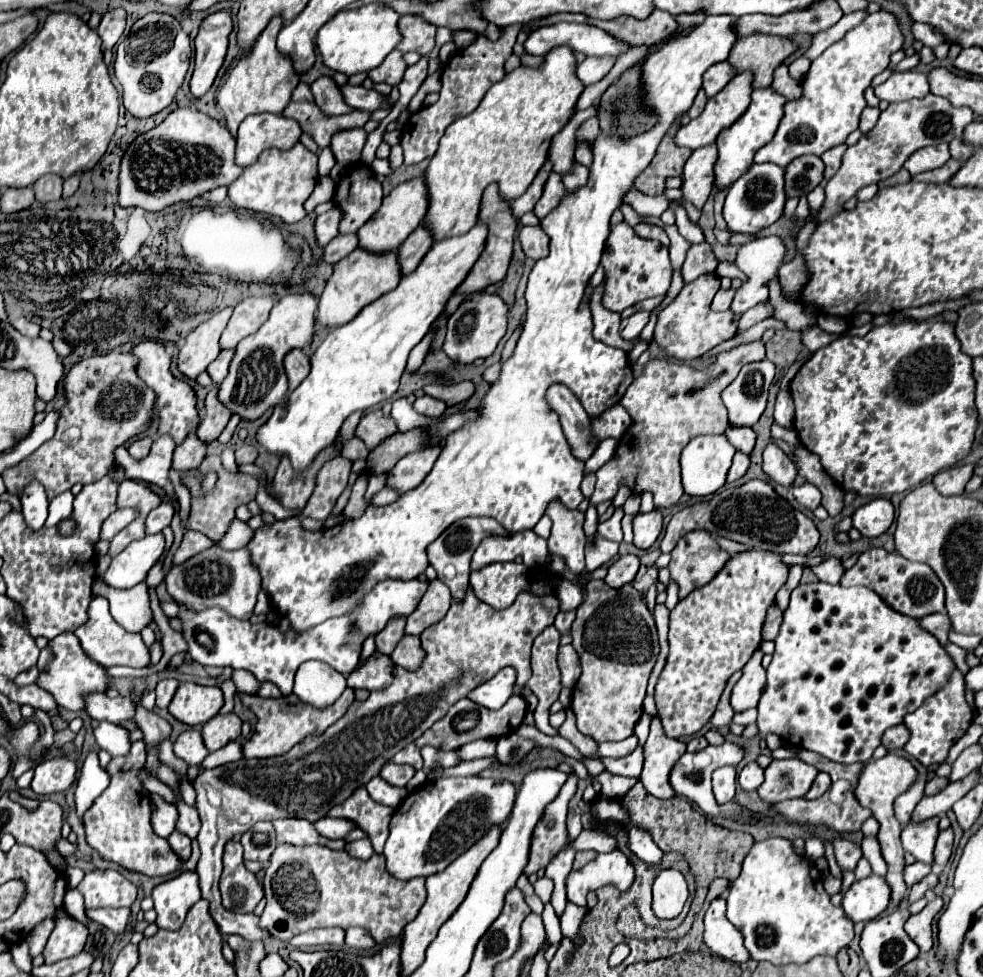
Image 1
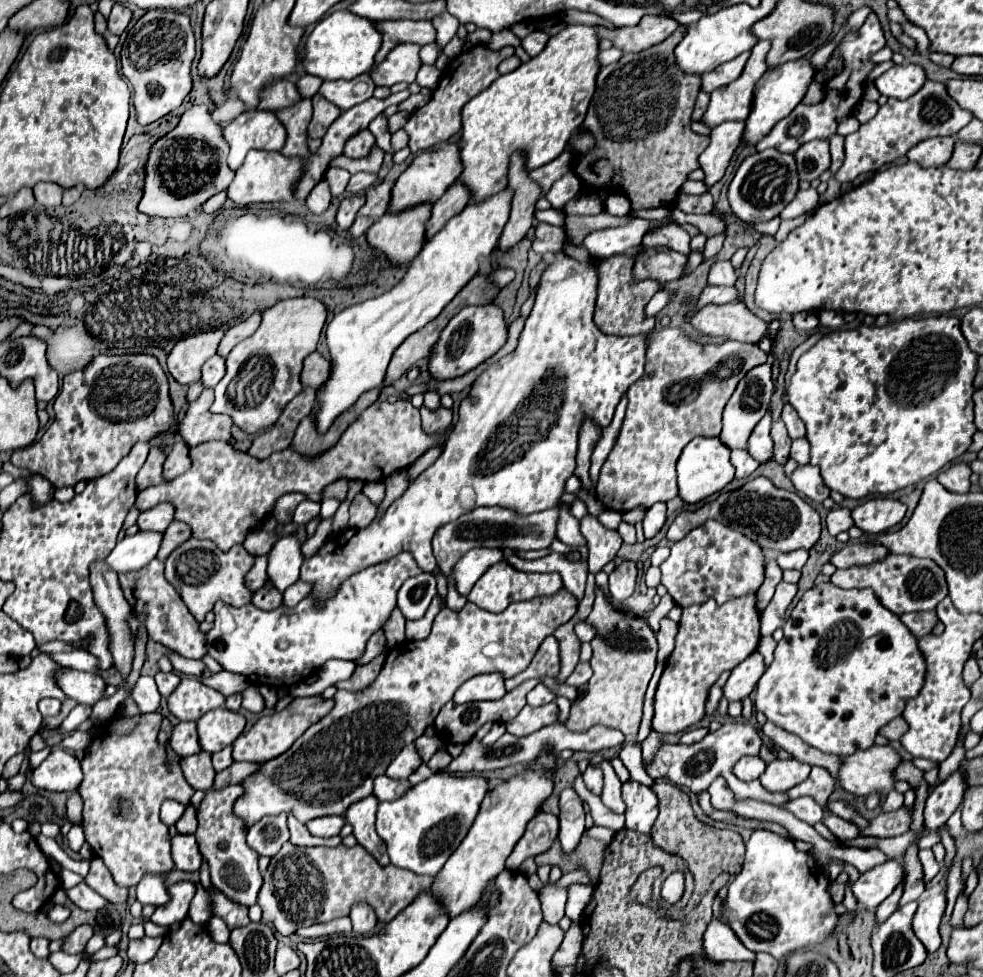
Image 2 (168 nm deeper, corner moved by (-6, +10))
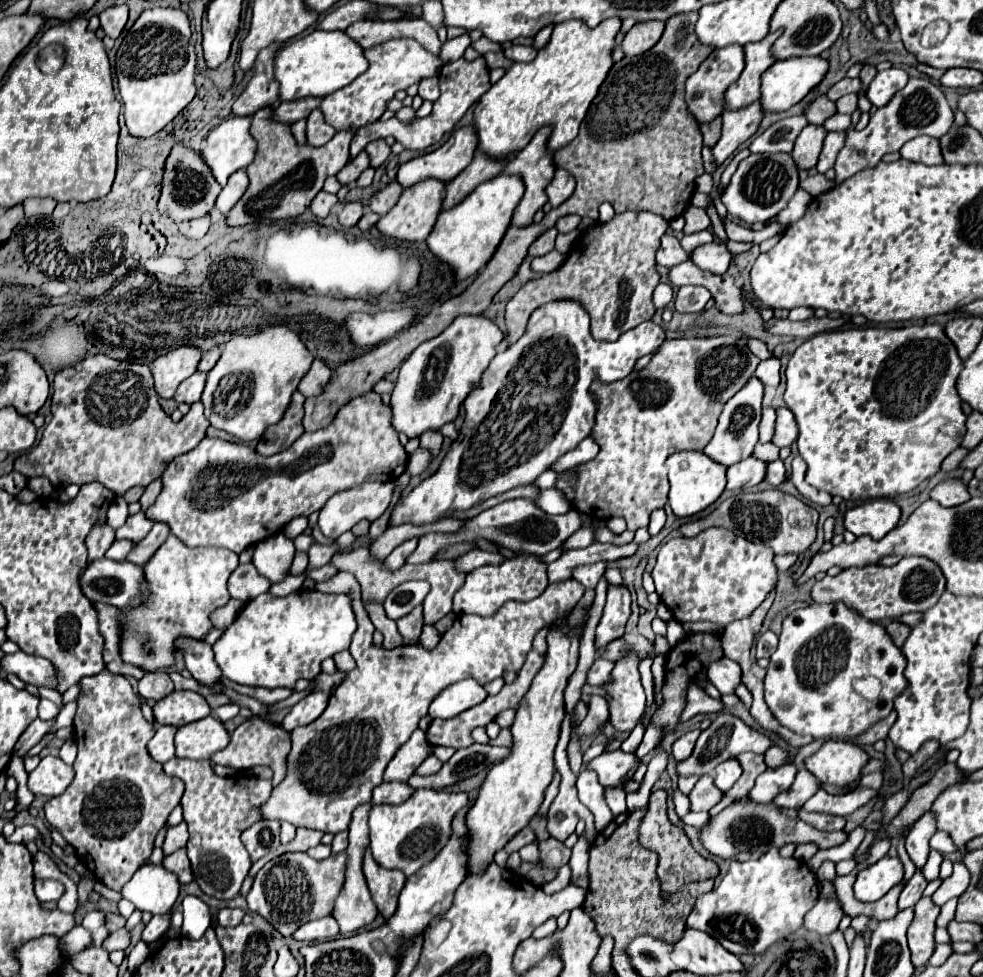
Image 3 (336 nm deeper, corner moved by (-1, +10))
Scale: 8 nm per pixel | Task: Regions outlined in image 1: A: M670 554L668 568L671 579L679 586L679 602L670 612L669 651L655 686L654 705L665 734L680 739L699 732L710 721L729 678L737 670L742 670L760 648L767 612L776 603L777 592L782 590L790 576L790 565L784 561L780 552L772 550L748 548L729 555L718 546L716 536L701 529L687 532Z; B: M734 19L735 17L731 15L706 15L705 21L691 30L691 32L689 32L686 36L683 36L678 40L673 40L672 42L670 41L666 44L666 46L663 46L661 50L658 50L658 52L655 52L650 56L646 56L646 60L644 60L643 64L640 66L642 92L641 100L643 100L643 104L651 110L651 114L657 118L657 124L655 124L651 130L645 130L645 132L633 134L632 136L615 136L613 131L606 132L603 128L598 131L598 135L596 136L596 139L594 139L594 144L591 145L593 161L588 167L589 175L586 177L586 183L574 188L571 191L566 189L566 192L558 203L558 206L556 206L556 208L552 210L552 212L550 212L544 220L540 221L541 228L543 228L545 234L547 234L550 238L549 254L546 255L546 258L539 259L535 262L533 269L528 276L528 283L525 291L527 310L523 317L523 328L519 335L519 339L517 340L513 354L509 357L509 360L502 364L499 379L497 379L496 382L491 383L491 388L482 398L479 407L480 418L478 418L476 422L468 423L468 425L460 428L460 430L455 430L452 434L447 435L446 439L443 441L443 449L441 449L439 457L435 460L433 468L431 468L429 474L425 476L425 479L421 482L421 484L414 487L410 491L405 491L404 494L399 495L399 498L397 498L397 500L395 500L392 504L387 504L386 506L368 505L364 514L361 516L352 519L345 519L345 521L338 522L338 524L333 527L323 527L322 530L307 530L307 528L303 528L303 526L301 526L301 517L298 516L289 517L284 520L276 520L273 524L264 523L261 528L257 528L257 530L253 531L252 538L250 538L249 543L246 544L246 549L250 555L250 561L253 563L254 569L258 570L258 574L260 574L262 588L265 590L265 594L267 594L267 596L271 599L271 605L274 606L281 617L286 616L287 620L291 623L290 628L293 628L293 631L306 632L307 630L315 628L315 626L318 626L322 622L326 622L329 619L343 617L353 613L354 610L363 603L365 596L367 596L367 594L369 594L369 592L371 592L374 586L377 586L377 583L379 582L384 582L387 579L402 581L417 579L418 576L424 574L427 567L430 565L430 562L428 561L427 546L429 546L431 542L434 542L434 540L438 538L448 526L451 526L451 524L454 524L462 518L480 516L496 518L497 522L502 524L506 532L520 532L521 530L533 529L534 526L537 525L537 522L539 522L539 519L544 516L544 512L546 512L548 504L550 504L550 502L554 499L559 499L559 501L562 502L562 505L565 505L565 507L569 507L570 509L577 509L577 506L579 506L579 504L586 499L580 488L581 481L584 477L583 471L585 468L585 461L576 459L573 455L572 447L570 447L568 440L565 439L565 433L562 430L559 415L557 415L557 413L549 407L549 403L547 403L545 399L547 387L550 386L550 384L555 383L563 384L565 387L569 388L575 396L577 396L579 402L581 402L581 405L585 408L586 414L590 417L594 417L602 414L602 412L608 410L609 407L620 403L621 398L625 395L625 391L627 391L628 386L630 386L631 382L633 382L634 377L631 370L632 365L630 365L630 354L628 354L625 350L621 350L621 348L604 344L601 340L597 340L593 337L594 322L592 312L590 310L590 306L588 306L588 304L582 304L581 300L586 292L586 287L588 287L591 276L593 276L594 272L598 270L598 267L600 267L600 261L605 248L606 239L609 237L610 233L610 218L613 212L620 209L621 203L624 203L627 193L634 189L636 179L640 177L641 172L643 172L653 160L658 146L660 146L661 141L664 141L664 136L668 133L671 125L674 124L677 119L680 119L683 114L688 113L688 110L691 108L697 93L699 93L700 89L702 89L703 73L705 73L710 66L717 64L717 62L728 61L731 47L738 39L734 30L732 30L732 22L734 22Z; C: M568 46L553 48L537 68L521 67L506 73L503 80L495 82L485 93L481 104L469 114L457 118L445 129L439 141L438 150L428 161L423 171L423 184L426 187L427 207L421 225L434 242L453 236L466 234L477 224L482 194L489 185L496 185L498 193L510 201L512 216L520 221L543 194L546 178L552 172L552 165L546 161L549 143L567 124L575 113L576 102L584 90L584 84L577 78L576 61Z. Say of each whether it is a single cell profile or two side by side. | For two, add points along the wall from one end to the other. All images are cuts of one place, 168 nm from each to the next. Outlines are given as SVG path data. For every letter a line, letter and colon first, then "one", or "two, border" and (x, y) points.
A: two, border (730, 555), (709, 581), (691, 590), (679, 599)
B: one
C: two, border (546, 161), (536, 171), (535, 176), (526, 189), (510, 201)

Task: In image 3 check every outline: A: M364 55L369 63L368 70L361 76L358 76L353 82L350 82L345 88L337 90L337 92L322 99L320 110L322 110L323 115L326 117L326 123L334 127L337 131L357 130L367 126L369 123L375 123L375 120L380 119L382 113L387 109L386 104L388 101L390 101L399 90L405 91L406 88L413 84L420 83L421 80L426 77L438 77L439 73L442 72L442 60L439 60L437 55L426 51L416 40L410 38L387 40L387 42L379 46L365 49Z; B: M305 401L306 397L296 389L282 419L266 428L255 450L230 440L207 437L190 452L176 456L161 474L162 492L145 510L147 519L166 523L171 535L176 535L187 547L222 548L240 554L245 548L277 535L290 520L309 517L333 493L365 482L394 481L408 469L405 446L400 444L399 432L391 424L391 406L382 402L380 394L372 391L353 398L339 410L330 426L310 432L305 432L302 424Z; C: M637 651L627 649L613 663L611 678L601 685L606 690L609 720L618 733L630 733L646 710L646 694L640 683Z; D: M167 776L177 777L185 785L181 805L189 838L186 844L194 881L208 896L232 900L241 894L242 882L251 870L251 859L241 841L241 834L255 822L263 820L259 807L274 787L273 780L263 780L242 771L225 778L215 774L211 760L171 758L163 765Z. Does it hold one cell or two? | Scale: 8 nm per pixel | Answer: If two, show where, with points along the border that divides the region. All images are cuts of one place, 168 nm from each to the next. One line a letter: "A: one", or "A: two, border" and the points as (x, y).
A: one
B: two, border (304, 431), (287, 447), (269, 456), (261, 455), (255, 448)
C: one
D: one

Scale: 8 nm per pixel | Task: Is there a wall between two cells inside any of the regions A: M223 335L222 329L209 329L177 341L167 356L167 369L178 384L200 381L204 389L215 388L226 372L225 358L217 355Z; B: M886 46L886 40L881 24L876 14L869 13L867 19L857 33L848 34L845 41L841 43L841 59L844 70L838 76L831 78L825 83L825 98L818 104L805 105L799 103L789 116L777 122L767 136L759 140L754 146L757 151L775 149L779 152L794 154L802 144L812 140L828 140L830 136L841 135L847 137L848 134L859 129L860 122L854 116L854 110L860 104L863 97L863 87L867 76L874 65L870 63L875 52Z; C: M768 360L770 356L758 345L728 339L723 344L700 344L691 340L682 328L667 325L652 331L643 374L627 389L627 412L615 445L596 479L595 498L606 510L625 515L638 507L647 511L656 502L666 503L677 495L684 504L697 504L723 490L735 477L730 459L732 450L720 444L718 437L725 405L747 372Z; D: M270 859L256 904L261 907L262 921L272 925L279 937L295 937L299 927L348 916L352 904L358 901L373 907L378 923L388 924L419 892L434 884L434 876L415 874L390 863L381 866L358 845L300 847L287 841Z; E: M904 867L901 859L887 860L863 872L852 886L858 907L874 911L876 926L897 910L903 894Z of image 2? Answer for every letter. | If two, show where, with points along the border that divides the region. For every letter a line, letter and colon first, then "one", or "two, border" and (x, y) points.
A: two, border (216, 353), (211, 355), (202, 364), (199, 372), (200, 380)
B: two, border (853, 113), (849, 113), (838, 122), (835, 130), (836, 134)
C: two, border (717, 437), (697, 435), (679, 452), (675, 463), (675, 483), (678, 494)
D: one
E: two, border (902, 882), (888, 896), (874, 911)

